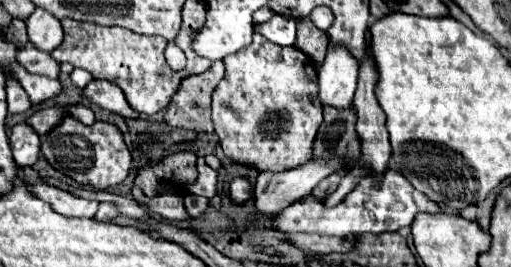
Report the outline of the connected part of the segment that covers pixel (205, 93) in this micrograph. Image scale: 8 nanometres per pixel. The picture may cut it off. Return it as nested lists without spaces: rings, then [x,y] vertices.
[[[215,61],[207,73],[187,77],[181,83],[181,89],[173,95],[165,121],[171,127],[193,129],[213,133],[211,123],[211,93],[223,77],[223,63]]]

